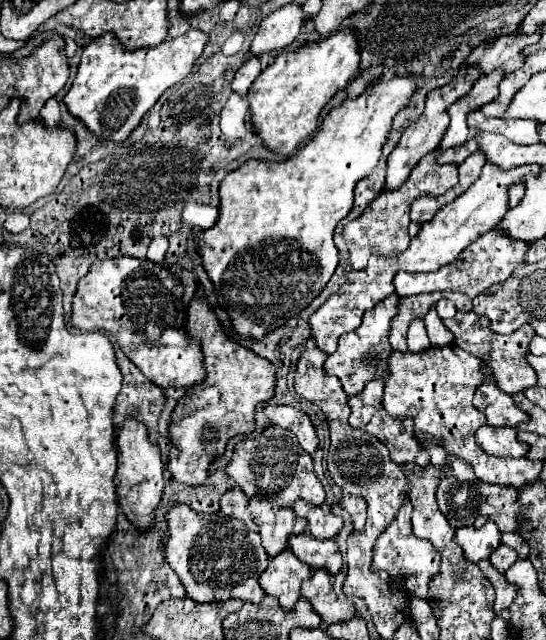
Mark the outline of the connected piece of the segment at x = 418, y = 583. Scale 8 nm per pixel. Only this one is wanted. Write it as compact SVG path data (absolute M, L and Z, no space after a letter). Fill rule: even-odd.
M406 499L406 503L402 505L402 509L398 511L396 519L378 537L378 541L374 545L374 561L372 561L372 567L374 567L374 571L388 571L388 575L396 583L400 583L408 595L426 599L428 597L428 583L438 573L438 567L440 567L440 555L438 555L438 551L434 549L434 545L430 541L418 539L412 533L410 515L412 515L412 505Z

